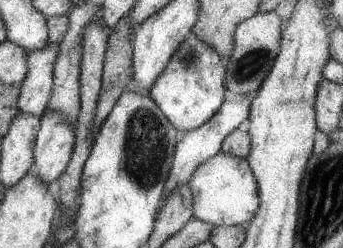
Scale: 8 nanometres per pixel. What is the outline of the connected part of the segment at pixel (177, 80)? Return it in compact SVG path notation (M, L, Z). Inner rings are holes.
M192 34L169 61L149 95L177 130L194 131L206 125L225 102L227 63L213 47Z

